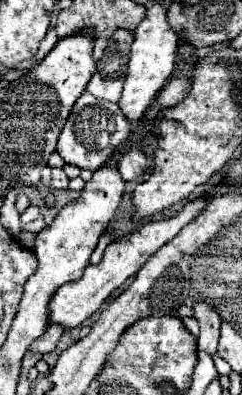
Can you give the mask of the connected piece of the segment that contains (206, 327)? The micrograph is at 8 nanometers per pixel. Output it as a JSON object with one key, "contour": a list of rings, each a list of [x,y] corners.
{"contour":[[[206,303],[194,305],[194,317],[200,323],[200,335],[198,335],[198,349],[214,355],[218,351],[218,339],[220,339],[220,317],[214,309],[208,309]]]}

